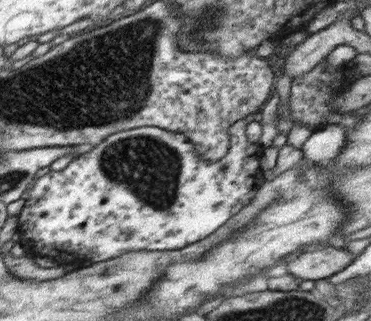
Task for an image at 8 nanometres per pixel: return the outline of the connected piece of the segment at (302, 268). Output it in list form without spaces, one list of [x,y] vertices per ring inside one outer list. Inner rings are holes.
[[[325,245],[322,248],[313,248],[302,255],[298,254],[294,261],[286,265],[286,273],[301,280],[324,279],[334,275],[351,261],[352,256],[343,247]]]

